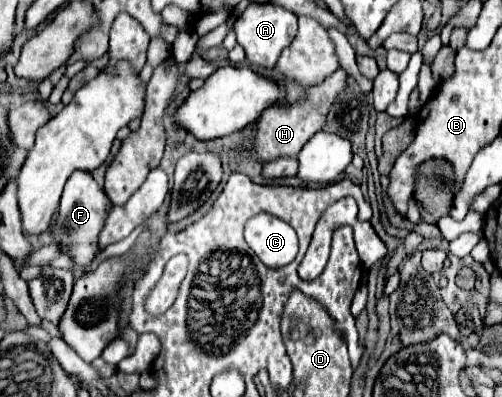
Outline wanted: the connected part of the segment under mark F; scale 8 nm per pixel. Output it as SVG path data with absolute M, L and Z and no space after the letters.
M86 171L72 173L70 179L66 181L66 187L64 187L64 193L62 193L62 199L60 199L58 217L52 223L54 239L60 241L66 247L66 253L70 253L74 257L74 267L72 269L86 267L96 257L98 235L104 227L108 211L110 211L110 199L102 191L102 187L98 187L92 173L86 173Z

